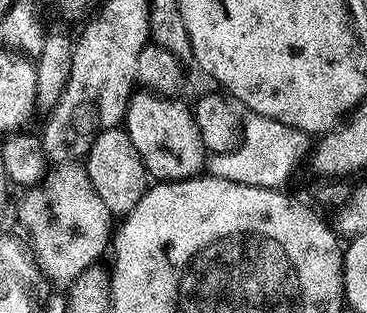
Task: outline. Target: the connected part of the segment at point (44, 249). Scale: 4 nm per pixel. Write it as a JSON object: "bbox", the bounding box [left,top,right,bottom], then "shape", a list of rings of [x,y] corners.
{"bbox":[21,160,115,286],"shape":[[[72,160],[56,165],[48,173],[48,184],[45,212],[25,212],[21,216],[21,224],[25,227],[24,235],[28,237],[33,259],[42,273],[50,281],[58,280],[65,286],[83,274],[83,270],[92,267],[104,250],[106,253],[115,228],[115,216],[107,210],[107,206],[103,206],[103,198],[99,198],[95,186],[91,186],[84,163]]]}

